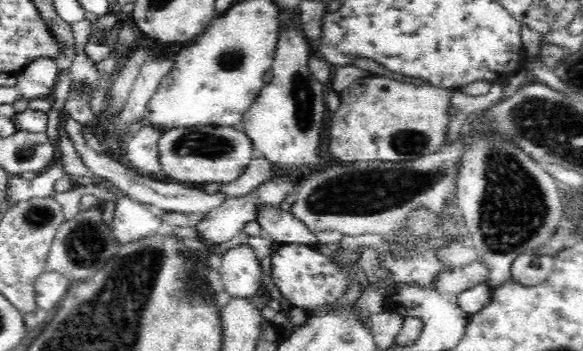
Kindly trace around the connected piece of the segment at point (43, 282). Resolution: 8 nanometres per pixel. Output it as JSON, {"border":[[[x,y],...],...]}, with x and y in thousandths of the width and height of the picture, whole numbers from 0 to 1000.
{"border":[[[79,769],[60,806],[62,869],[77,886],[96,880],[123,809],[125,801],[108,781]]]}

